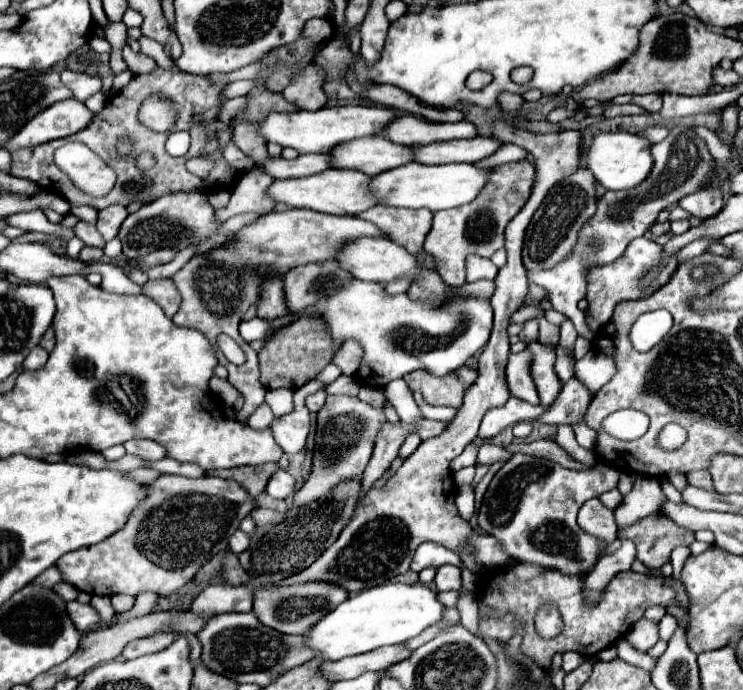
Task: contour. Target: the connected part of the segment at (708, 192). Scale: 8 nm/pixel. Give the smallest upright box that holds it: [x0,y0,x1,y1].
[680,182,722,220]

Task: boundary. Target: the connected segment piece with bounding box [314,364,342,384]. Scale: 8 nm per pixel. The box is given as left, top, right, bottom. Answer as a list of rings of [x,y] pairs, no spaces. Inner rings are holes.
[[[328,364],[314,380],[320,380],[322,384],[330,384],[330,382],[334,382],[338,376],[340,376],[342,372],[340,372],[340,368],[338,366],[334,366],[334,364]]]

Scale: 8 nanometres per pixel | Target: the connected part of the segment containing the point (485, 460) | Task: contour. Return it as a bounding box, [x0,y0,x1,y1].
[476,444,508,466]

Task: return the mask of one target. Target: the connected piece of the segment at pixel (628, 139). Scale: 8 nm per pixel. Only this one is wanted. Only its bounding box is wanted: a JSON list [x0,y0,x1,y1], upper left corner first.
[584,132,652,190]

